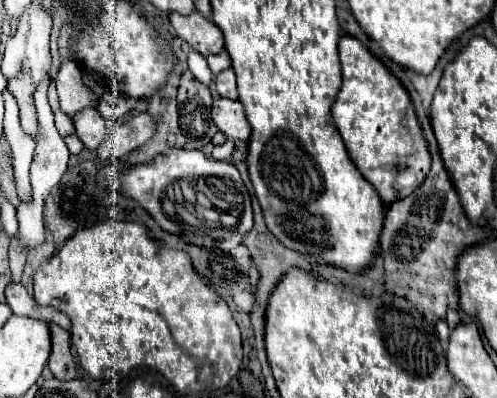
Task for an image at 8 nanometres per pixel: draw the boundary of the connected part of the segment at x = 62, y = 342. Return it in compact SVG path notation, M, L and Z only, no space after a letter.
M51 323L51 339L53 339L53 349L49 355L49 369L57 379L75 379L81 377L81 369L73 357L71 349L71 335L69 331L61 329L59 325Z

